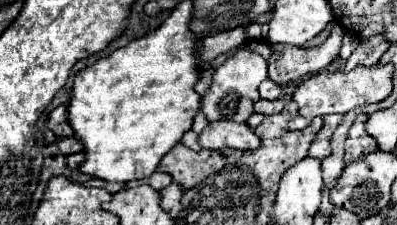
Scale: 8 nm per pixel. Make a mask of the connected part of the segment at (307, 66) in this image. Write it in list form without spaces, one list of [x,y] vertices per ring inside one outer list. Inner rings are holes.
[[[334,24],[332,34],[316,48],[302,48],[290,44],[274,44],[268,60],[268,78],[276,84],[304,80],[326,68],[340,52],[344,30]]]

